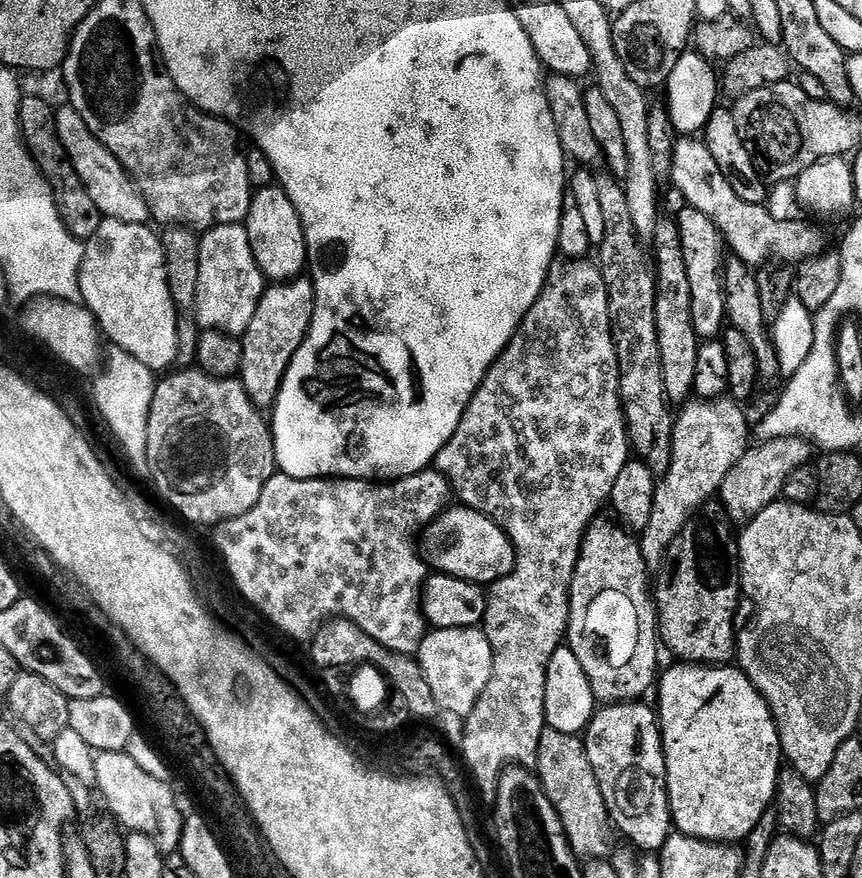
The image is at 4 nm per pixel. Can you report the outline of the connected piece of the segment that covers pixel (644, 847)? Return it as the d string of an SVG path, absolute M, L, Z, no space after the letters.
M621 702L597 707L582 739L590 758L594 778L602 790L608 815L615 827L628 835L627 843L644 854L656 854L673 831L672 811L668 801L668 775L664 757L664 739L660 737L660 721L655 707L648 702Z

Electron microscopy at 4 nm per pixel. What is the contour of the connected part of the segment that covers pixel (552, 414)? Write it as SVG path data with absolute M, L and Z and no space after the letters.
M564 258L553 263L540 291L540 296L534 306L524 316L524 321L512 335L512 341L504 348L504 352L492 363L492 368L485 374L484 381L472 395L472 401L466 406L462 414L462 422L458 422L458 430L442 446L434 461L435 471L442 473L448 479L449 485L469 504L469 509L479 510L496 523L510 538L516 547L516 567L512 569L511 576L504 576L501 580L492 581L487 589L486 614L482 631L492 647L492 673L490 682L486 682L486 690L474 706L474 710L463 721L464 724L464 760L471 779L476 779L477 789L483 792L496 792L500 780L500 773L505 767L515 762L517 765L531 765L536 758L538 742L542 738L546 723L544 703L546 702L546 672L550 658L561 645L565 643L568 635L568 619L570 618L570 590L576 563L580 557L580 546L584 542L584 533L597 519L596 511L605 507L606 501L611 497L612 487L622 474L622 470L630 463L630 445L628 443L628 427L624 424L624 407L620 404L620 382L618 373L620 367L616 361L616 347L612 341L612 322L608 319L608 291L599 267L591 264L588 258Z

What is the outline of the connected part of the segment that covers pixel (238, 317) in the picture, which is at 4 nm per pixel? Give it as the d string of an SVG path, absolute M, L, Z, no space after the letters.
M218 224L200 236L200 246L194 319L201 329L209 332L225 332L237 338L243 337L244 331L250 326L250 318L254 318L254 310L258 310L258 302L263 298L266 287L264 275L250 246L247 227L244 224Z

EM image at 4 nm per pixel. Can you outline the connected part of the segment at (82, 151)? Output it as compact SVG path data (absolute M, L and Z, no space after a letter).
M70 106L63 107L55 109L58 138L78 178L82 178L82 186L86 186L90 198L94 198L94 206L98 206L105 217L113 220L125 220L127 224L144 224L150 213L136 181L129 176L122 162L118 162L116 155L88 129L86 122L82 122L82 114L78 114L78 110Z

